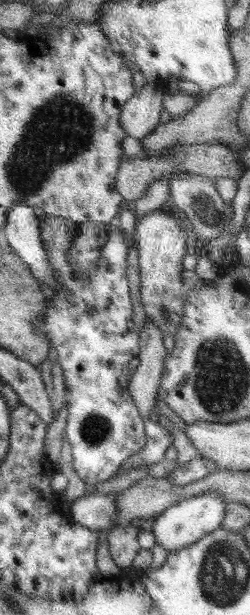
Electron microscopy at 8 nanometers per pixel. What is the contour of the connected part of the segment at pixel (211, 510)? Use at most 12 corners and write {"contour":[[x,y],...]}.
{"contour":[[208,491],[162,511],[155,544],[178,551],[222,526],[226,501]]}

